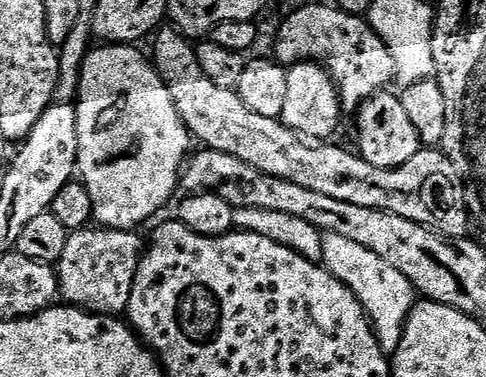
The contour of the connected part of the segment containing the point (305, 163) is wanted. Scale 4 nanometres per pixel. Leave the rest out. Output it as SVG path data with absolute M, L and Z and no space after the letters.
M172 27L161 28L154 37L153 66L159 72L160 78L167 86L171 99L178 109L179 116L187 125L189 134L196 140L200 139L203 146L209 150L228 152L240 161L253 165L260 172L268 176L280 177L282 180L291 181L301 185L304 189L311 189L314 193L325 194L336 201L347 201L352 205L361 205L362 208L378 209L382 212L394 213L396 216L405 217L406 220L422 224L424 227L445 235L447 239L463 239L470 231L470 216L468 206L464 204L464 188L452 164L440 149L422 149L410 157L406 164L382 170L378 166L370 165L365 159L355 152L348 152L335 143L322 143L319 145L308 144L303 138L290 130L279 119L259 116L242 105L241 99L234 89L222 89L214 85L202 73L201 66L197 63L197 55L193 44L184 38L181 33Z

